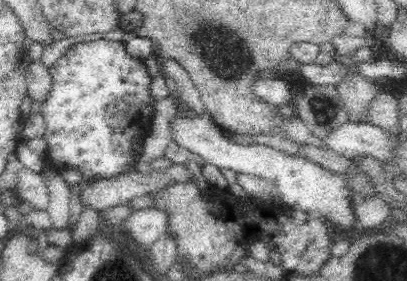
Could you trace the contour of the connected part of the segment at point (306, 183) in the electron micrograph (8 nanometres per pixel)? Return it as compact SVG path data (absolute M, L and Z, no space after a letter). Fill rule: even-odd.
M208 114L203 117L193 117L193 119L175 117L170 122L170 129L173 131L172 139L175 139L175 143L185 150L199 155L206 165L211 164L218 169L233 171L236 174L245 173L262 177L278 189L284 205L302 212L308 211L320 217L323 216L341 229L347 229L356 223L351 204L349 204L349 193L351 191L358 191L363 195L376 193L369 177L358 168L357 175L333 175L315 163L310 163L306 159L288 157L273 148L261 147L255 143L253 143L253 147L227 143L223 139L223 131Z

